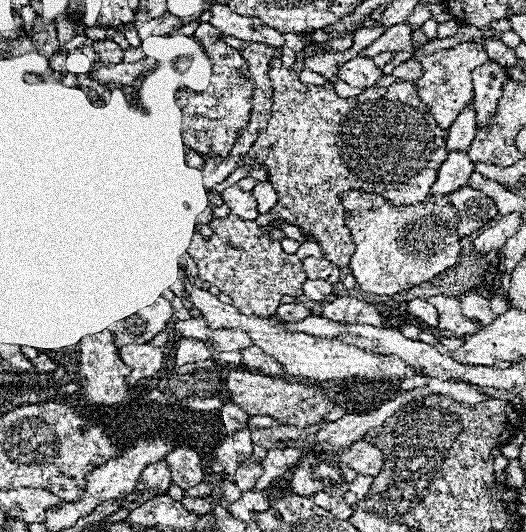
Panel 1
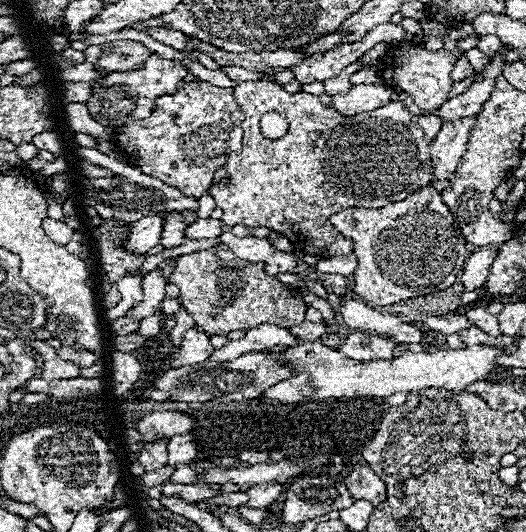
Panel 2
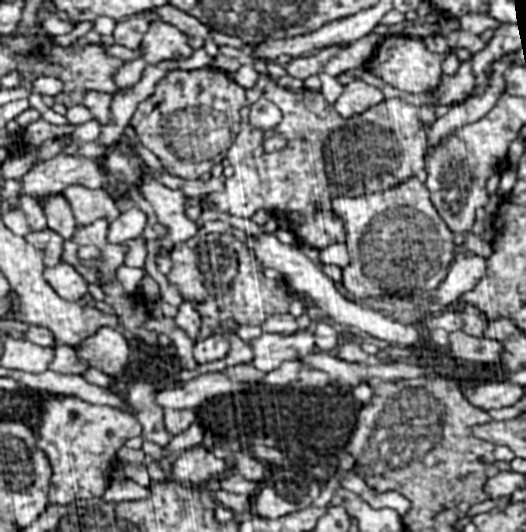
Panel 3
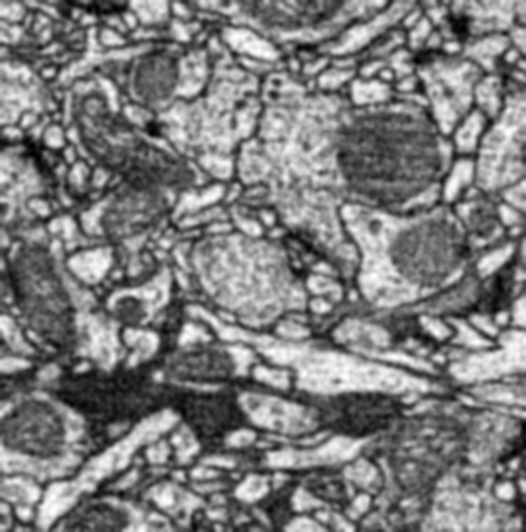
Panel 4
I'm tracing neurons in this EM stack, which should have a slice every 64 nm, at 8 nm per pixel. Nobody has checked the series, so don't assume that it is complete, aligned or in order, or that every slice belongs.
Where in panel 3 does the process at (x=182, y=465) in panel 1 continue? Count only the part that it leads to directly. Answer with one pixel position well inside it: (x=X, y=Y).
(x=177, y=422)

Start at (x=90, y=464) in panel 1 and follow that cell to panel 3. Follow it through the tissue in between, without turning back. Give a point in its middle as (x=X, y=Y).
(x=2, y=465)

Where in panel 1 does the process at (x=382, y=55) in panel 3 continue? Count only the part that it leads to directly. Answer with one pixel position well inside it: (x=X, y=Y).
(x=447, y=87)

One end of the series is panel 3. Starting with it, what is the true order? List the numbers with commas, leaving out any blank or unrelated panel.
3, 2, 4, 1

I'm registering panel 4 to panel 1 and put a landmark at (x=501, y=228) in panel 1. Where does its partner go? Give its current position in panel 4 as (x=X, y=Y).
(x=503, y=244)

